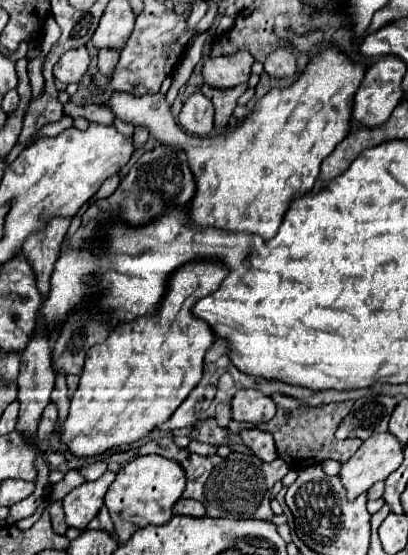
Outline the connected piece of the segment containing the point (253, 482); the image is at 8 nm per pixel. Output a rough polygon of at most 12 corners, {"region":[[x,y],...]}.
{"region":[[154,439],[186,473],[186,499],[208,517],[272,519],[272,487],[290,469],[246,453],[226,459]]}

